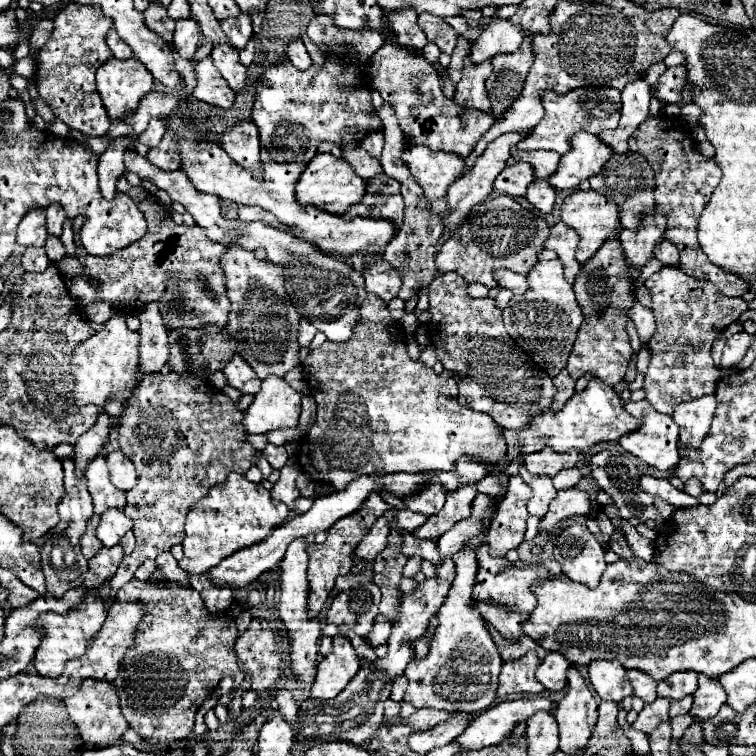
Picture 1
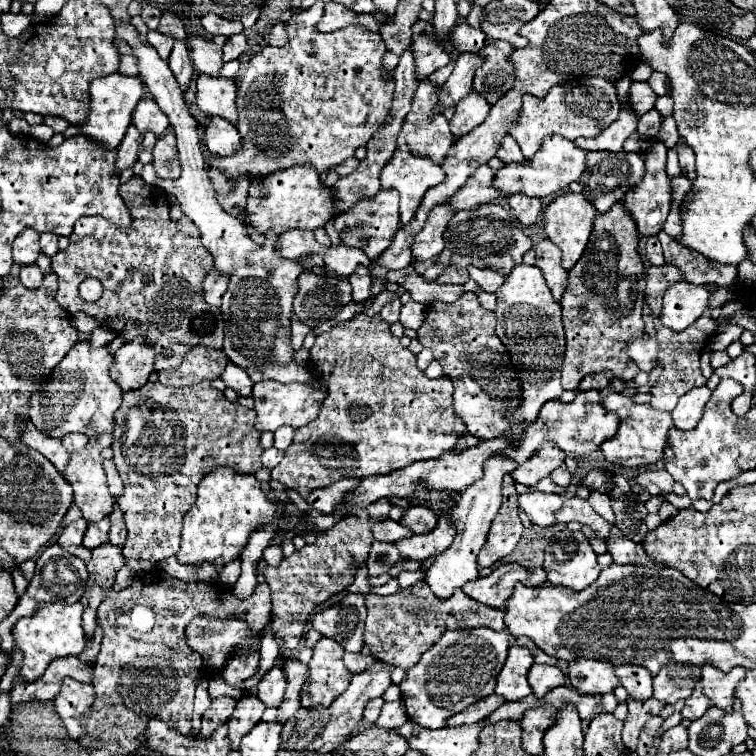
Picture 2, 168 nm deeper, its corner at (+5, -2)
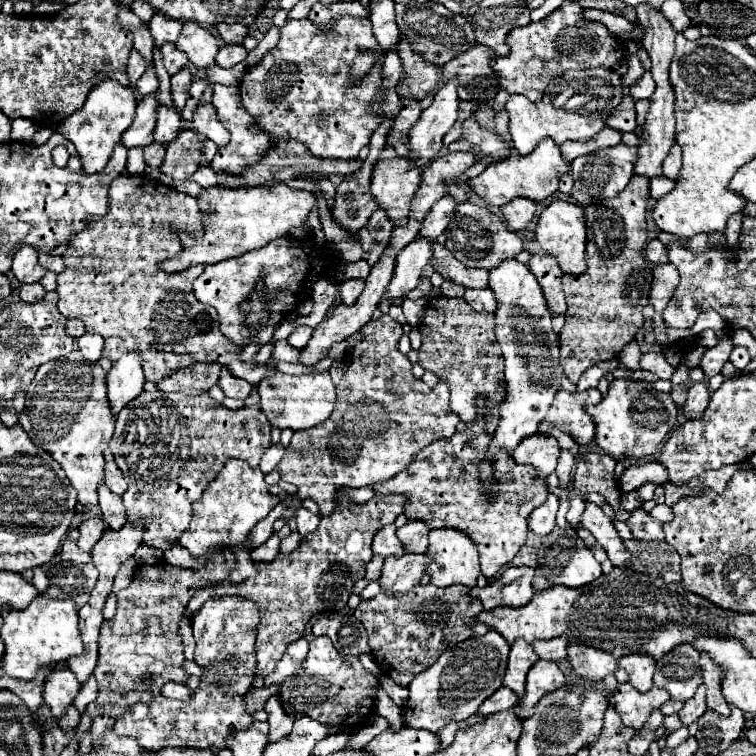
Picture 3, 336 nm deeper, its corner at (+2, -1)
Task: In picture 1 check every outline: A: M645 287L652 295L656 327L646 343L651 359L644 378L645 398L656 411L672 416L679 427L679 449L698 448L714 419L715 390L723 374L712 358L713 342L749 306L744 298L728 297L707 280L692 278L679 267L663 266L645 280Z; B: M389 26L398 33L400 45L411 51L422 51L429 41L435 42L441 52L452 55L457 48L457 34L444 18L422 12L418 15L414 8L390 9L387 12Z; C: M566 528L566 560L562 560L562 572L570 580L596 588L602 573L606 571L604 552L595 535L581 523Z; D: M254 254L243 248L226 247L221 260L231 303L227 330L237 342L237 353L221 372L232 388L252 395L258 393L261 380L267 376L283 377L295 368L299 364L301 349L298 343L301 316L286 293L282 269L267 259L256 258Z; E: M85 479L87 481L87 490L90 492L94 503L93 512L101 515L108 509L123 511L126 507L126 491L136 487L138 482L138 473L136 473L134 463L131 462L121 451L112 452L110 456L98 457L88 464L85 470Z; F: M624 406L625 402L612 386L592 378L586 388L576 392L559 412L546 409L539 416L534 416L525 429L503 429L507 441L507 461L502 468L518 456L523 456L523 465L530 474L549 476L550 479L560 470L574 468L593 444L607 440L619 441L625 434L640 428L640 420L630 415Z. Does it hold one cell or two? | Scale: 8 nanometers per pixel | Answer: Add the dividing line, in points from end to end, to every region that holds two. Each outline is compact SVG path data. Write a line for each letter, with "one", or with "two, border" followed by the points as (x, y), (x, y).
A: two, border (714, 394), (709, 393), (680, 403), (671, 414)
B: two, border (419, 15), (416, 21), (428, 41)
C: one
D: two, border (236, 353), (249, 365), (260, 380)
E: two, border (105, 458), (111, 483), (125, 491)
F: two, border (522, 455), (539, 451), (546, 446), (561, 452), (575, 449), (582, 455)

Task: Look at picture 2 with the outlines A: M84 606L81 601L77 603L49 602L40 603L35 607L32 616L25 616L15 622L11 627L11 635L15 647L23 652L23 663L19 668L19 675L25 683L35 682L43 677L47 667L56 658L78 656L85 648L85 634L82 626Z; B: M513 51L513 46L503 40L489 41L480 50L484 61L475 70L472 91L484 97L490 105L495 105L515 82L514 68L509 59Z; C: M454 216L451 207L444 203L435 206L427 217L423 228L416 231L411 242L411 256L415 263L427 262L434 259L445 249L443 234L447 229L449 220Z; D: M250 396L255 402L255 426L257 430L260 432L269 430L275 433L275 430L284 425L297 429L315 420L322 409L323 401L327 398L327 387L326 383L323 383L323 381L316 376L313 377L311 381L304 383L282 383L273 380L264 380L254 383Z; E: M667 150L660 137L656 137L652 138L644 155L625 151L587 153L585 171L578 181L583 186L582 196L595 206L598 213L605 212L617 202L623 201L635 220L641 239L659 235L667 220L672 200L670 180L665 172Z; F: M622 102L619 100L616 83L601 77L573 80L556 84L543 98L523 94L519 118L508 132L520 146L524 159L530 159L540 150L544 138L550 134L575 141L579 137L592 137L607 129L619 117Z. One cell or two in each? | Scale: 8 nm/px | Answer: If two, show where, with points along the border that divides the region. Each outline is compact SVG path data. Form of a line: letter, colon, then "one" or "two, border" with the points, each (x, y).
A: one
B: one
C: one
D: one
E: two, border (642, 155), (644, 163), (643, 175), (623, 195), (622, 200)
F: one

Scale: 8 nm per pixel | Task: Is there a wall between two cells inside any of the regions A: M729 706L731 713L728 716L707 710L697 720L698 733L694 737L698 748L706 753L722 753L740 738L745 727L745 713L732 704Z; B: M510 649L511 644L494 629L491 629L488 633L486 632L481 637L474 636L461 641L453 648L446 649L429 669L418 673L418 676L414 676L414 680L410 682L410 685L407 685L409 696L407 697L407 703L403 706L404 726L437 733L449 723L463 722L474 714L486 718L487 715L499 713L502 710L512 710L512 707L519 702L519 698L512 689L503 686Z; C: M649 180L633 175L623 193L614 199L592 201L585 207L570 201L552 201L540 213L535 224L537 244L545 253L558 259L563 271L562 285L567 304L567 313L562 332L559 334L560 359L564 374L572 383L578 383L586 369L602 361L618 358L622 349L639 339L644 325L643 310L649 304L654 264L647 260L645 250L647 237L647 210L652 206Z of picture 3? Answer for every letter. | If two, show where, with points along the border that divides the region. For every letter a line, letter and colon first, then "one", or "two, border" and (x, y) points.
A: one
B: two, border (503, 686), (492, 692), (481, 703), (477, 708), (477, 713)
C: two, border (584, 207), (586, 267), (579, 274), (563, 274)

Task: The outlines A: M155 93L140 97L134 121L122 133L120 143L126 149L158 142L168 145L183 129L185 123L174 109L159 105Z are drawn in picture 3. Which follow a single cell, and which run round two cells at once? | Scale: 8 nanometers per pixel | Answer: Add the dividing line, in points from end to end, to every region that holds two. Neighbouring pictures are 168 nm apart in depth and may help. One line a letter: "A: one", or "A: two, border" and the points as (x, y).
A: two, border (159, 105), (156, 108), (155, 125), (152, 133), (154, 141)

